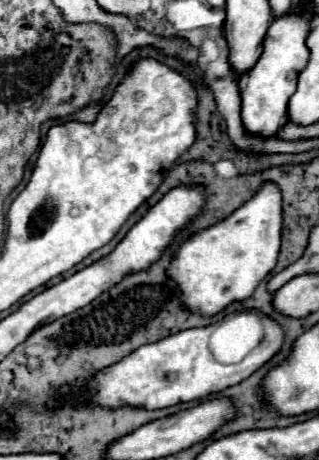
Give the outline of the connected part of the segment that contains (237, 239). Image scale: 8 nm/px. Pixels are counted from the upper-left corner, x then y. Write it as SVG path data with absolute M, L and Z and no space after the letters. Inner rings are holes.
M264 183L250 201L246 201L230 217L222 219L222 223L196 231L188 239L180 241L166 267L166 275L170 275L178 291L182 291L182 307L186 307L186 311L198 311L198 315L212 317L224 311L232 301L248 299L258 283L276 267L280 229L280 189L272 183Z

